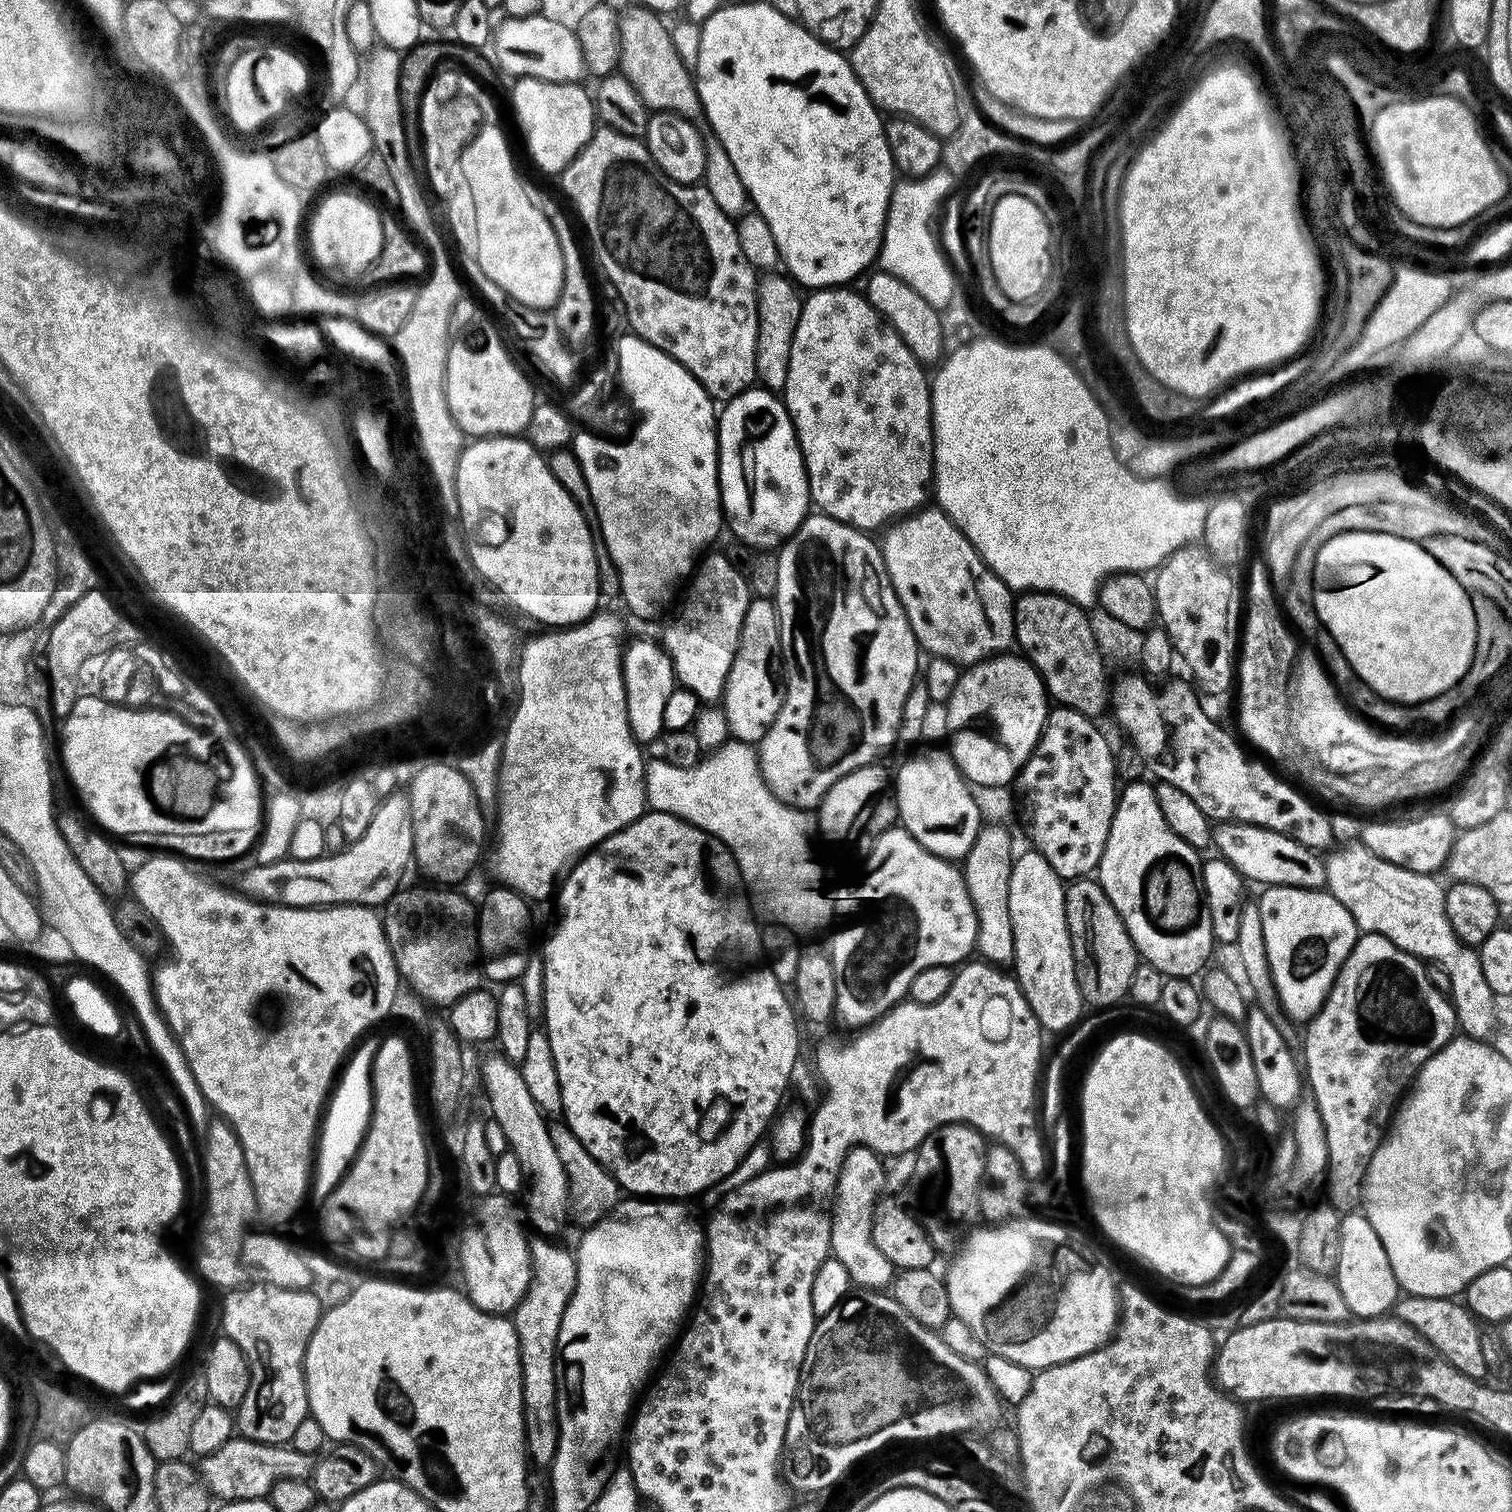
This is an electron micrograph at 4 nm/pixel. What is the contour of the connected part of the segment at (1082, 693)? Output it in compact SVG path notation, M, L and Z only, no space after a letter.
M1022 592L1015 597L1014 603L1015 643L1018 648L1020 644L1019 651L1044 679L1044 688L1048 691L1049 697L1059 707L1073 708L1093 718L1100 718L1103 712L1107 713L1110 708L1110 691L1108 692L1108 672L1104 669L1106 657L1094 638L1094 630L1090 630L1089 613L1073 600L1053 592Z

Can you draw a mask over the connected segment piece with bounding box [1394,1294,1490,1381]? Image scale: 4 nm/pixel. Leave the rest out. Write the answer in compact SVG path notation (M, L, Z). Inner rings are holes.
M1404 1294L1397 1299L1394 1316L1418 1334L1422 1334L1422 1338L1426 1338L1426 1342L1430 1342L1430 1346L1434 1346L1434 1350L1438 1350L1442 1358L1450 1362L1450 1366L1454 1366L1471 1380L1483 1381L1484 1375L1489 1374L1490 1368L1482 1356L1479 1337L1481 1325L1464 1302L1456 1298L1416 1297Z

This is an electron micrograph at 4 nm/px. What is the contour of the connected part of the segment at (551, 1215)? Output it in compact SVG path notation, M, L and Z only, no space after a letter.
M493 1054L485 1058L484 1065L480 1068L480 1076L484 1079L484 1090L488 1094L491 1119L496 1120L498 1126L502 1126L508 1147L517 1156L521 1170L524 1171L529 1210L544 1220L562 1219L568 1210L570 1212L566 1170L562 1170L562 1162L554 1150L549 1121L545 1113L541 1112L538 1102L534 1102L526 1082L522 1082L519 1067L506 1057Z

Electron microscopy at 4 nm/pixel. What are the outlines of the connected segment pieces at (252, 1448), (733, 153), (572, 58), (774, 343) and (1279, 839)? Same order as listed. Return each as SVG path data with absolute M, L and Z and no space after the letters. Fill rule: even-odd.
M233 1438L203 1457L198 1464L198 1473L217 1501L263 1500L277 1480L311 1481L316 1461L313 1453L288 1444L259 1444L253 1440Z
M766 2L725 3L710 19L704 21L700 32L701 45L698 46L698 58L694 67L694 83L704 107L703 119L708 120L709 126L712 127L711 135L720 141L728 160L734 162L736 176L742 178L744 191L748 193L751 203L758 209L774 236L783 267L786 266L792 271L791 279L797 285L805 284L806 289L815 290L844 286L852 282L848 280L854 279L859 272L867 273L880 255L880 241L884 239L884 223L888 217L888 203L894 187L894 169L890 146L886 146L884 120L866 94L862 82L858 82L849 57L843 51L829 48L816 39L803 24L793 17L778 14L778 10L774 10Z
M542 14L530 18L510 16L501 21L501 24L499 22L495 25L490 41L490 48L496 51L495 63L501 73L509 72L512 78L529 76L555 84L583 81L583 76L586 76L584 51L573 29Z
M765 275L757 285L757 300L759 302L759 330L758 346L755 354L755 372L757 381L769 391L783 391L786 376L788 376L788 362L792 350L796 324L802 308L801 295L798 296L797 287L787 278Z
M1220 822L1214 828L1214 848L1228 863L1235 866L1245 881L1257 880L1260 886L1277 888L1323 889L1327 882L1325 861L1313 849L1302 846L1290 836L1258 828L1253 824Z

